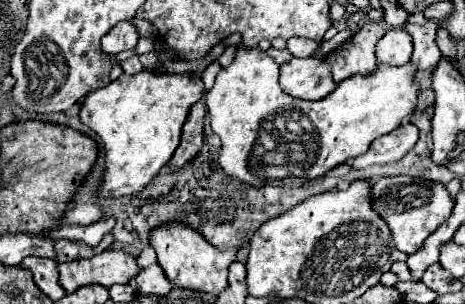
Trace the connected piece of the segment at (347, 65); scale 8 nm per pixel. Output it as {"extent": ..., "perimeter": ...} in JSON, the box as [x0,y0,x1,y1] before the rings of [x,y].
{"extent":[325,21,385,83],"perimeter":[[[369,21],[361,27],[359,33],[351,35],[335,53],[327,55],[325,61],[331,65],[333,79],[339,83],[341,79],[347,79],[355,73],[371,75],[377,67],[375,59],[375,43],[385,33],[383,23]]]}

